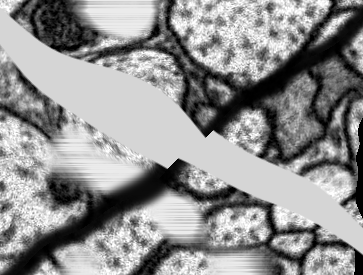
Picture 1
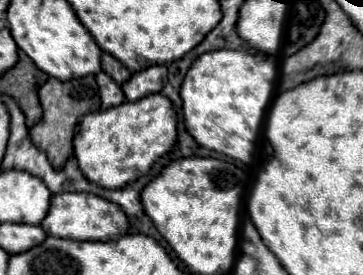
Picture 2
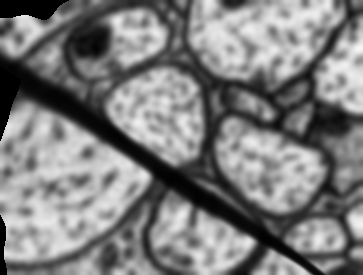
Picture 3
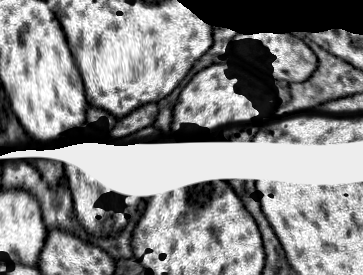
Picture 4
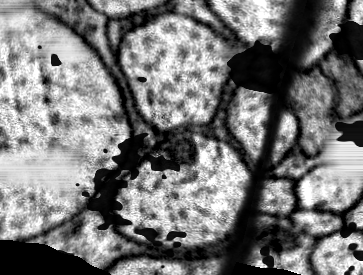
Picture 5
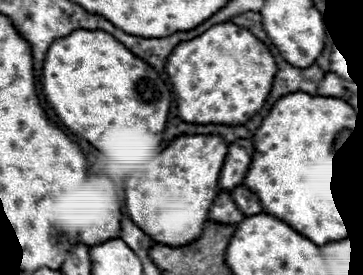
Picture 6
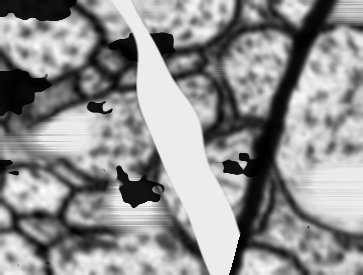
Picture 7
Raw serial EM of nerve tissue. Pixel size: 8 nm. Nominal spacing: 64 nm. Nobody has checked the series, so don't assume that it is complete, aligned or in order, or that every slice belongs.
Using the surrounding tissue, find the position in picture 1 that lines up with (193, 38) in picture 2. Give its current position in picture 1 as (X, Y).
(191, 45)

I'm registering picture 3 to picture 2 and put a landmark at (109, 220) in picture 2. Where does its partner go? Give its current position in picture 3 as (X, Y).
(297, 240)

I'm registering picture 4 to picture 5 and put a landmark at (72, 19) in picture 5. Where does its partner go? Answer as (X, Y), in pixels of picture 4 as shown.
(321, 93)

